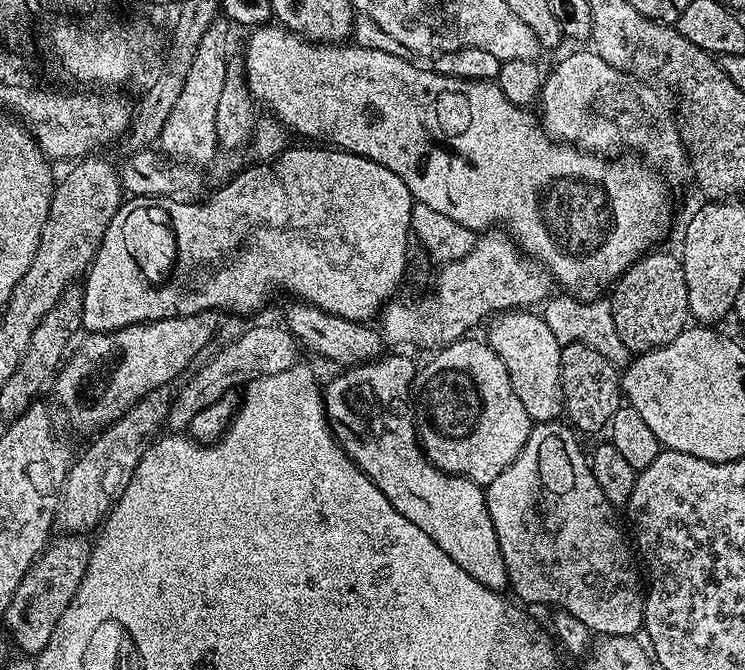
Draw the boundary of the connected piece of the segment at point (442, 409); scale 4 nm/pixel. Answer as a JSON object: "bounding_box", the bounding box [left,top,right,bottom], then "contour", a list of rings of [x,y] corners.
{"bounding_box":[414,338,534,486],"contour":[[[465,338],[446,344],[435,353],[428,365],[417,371],[414,381],[414,415],[418,439],[431,464],[450,476],[466,476],[481,486],[487,486],[518,458],[526,446],[534,421],[522,406],[507,376],[503,360],[483,339]]]}

